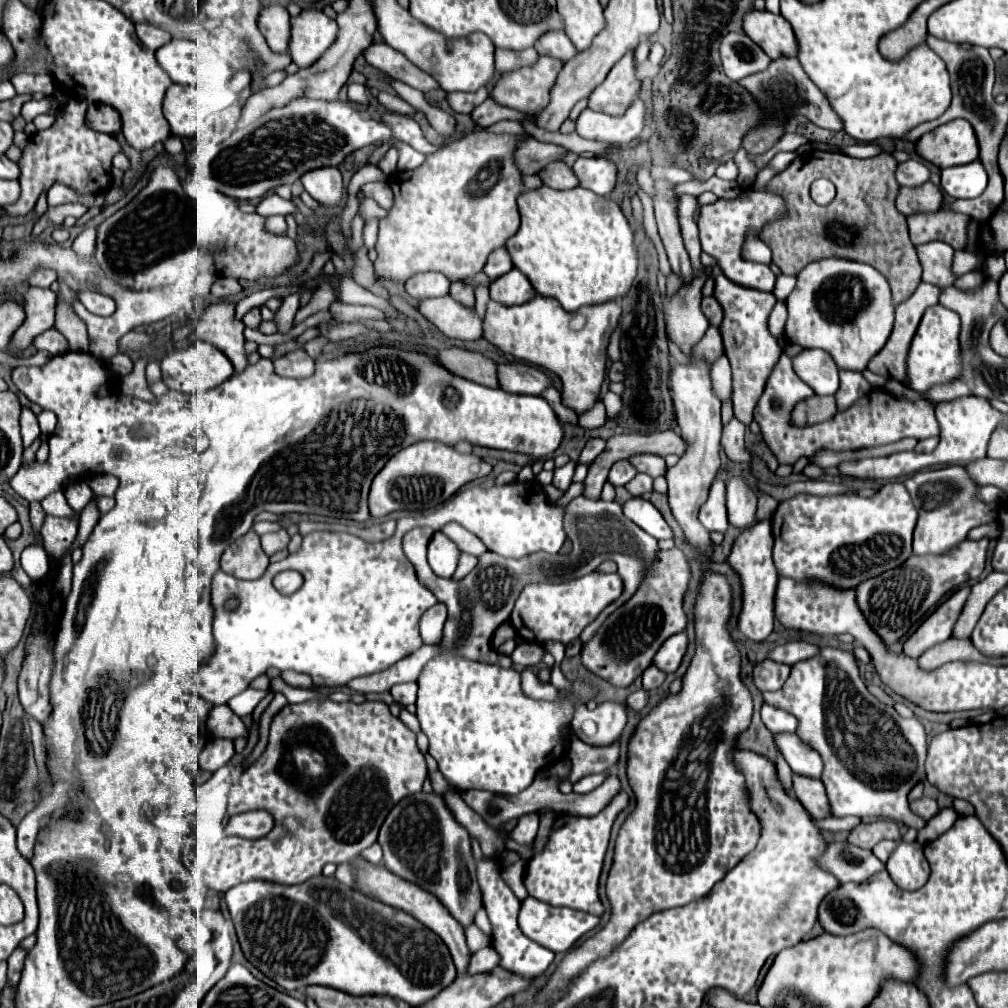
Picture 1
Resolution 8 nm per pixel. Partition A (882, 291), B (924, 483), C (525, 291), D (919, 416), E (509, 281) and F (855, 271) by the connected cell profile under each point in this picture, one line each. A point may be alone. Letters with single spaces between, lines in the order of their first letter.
A F
B
C E
D

